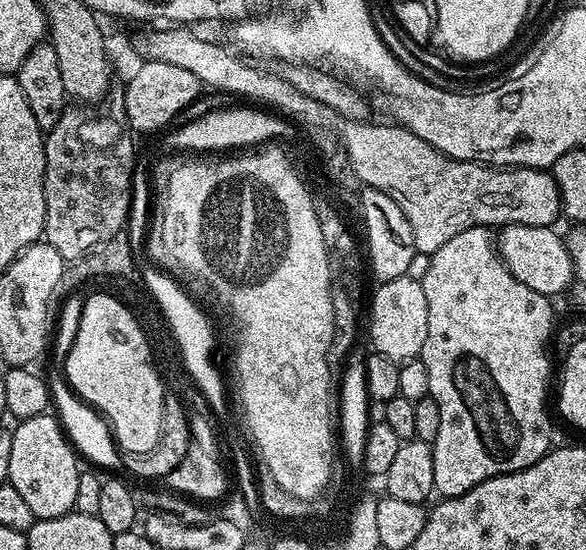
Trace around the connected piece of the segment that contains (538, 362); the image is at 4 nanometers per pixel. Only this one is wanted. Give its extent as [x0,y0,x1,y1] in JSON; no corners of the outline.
[421,228,556,499]

